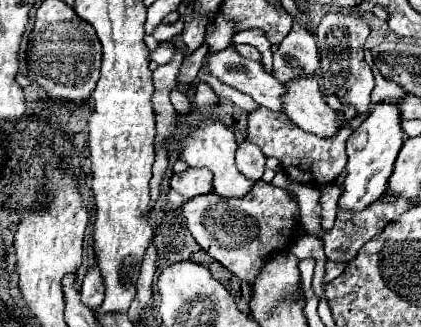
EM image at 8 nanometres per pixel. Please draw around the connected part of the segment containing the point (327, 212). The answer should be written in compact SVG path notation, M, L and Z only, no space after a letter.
M333 184L333 188L325 188L325 192L321 194L321 204L323 204L323 220L321 220L321 226L323 230L331 230L333 228L333 222L335 222L335 206L337 206L337 200L339 200L339 188Z

